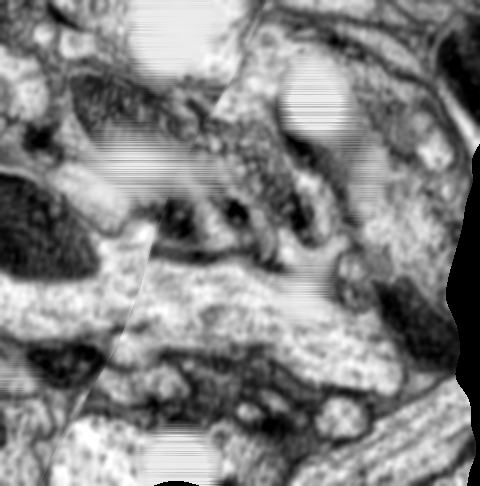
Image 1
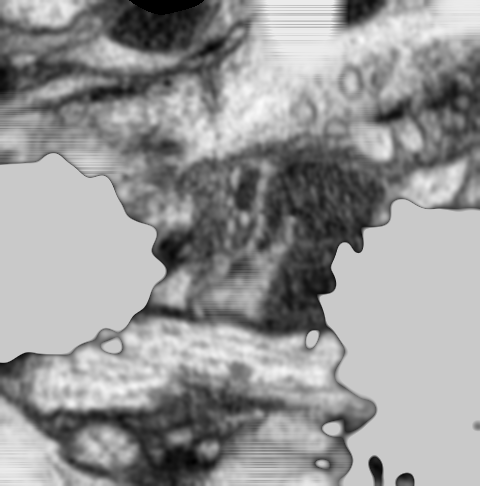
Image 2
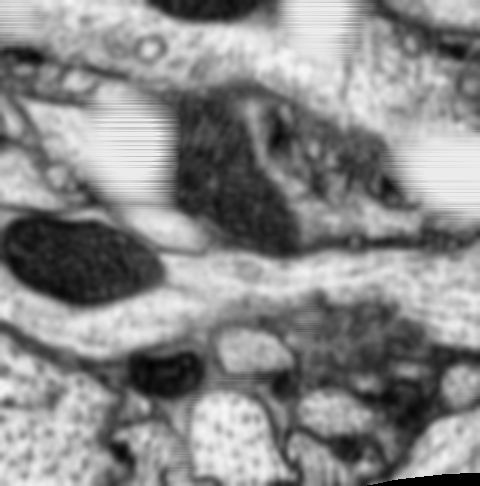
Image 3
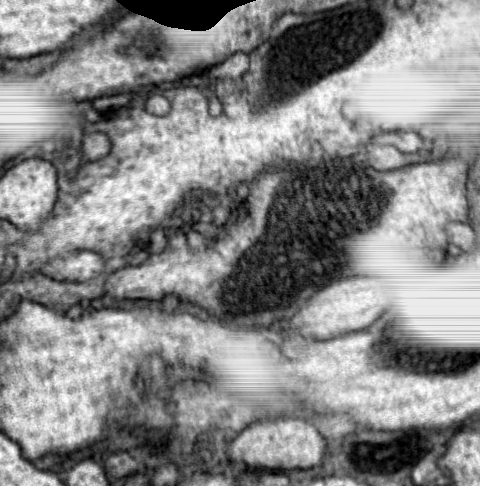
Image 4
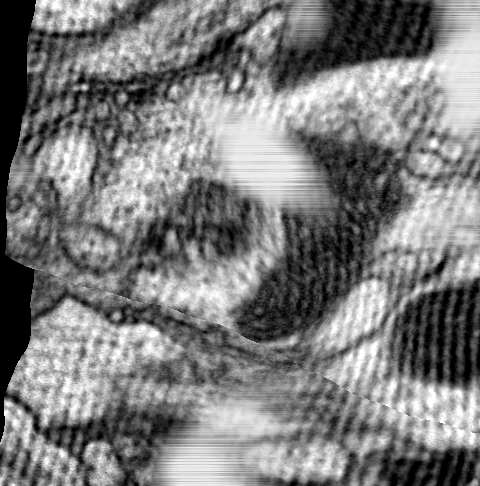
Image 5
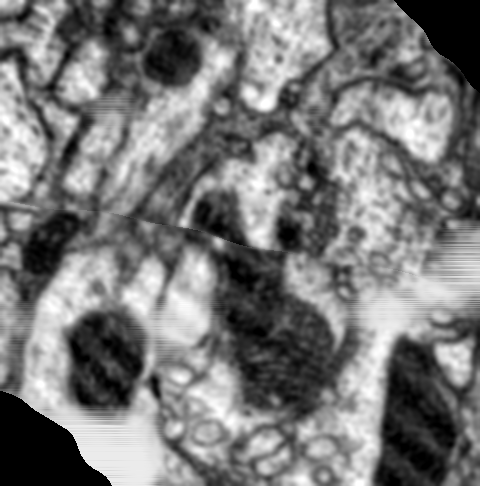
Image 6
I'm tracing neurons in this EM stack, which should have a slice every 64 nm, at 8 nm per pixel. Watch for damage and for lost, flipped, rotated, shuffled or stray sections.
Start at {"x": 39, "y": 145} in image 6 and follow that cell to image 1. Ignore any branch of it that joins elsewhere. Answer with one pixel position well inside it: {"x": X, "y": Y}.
{"x": 115, "y": 468}

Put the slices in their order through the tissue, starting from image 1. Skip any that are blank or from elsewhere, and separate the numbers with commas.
1, 2, 3, 4, 5, 6

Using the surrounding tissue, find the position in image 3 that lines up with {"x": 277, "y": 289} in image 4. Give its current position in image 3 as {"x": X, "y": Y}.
{"x": 235, "y": 217}

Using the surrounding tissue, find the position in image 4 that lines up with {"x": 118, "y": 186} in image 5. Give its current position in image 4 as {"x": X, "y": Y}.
{"x": 86, "y": 213}

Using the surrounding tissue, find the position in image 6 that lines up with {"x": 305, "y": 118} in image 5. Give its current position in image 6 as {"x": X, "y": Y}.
{"x": 359, "y": 361}

